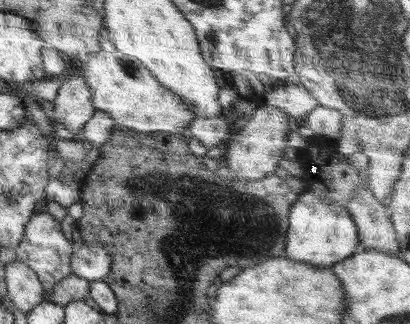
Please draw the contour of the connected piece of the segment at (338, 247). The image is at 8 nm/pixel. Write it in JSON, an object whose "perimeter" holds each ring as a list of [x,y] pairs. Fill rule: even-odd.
{"perimeter":[[[306,191],[292,203],[284,250],[290,260],[316,267],[330,267],[360,249],[359,234],[346,207],[337,203],[327,203],[325,199],[320,199],[313,193]]]}

